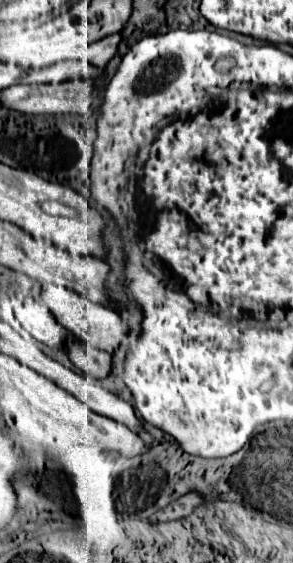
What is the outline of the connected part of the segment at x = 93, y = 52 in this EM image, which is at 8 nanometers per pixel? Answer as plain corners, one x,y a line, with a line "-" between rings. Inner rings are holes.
112,34
112,36
106,36
106,38
90,44
90,50
88,50
90,62
94,66
106,66
114,58
120,42
122,42
122,34

